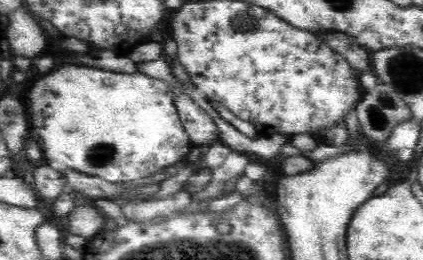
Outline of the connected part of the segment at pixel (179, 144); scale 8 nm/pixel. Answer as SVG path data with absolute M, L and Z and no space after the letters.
M69 65L55 67L47 75L42 77L41 81L37 80L31 84L30 92L30 113L32 114L31 121L31 136L40 144L42 150L42 159L56 163L59 167L72 169L77 172L83 172L91 177L101 177L105 181L111 183L135 183L135 181L146 179L159 171L166 170L167 167L175 167L179 164L187 163L195 158L193 155L193 145L190 142L188 133L182 127L182 120L178 114L177 101L179 93L174 84L167 83L163 79L155 79L143 73L113 73L113 71L103 71L103 69L93 69L93 67L77 67L77 65Z

